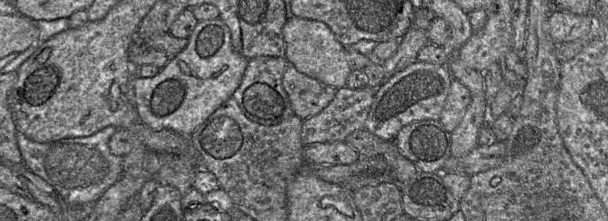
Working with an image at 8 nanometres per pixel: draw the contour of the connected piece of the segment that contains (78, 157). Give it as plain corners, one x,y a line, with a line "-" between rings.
108,126
91,136
67,138
50,143
35,142
18,132
17,144
25,166
51,185
66,205
94,204
123,174
122,157
112,154
109,149
109,140
117,130
114,126

